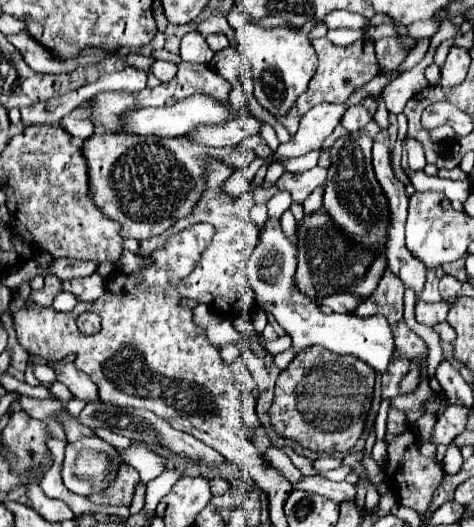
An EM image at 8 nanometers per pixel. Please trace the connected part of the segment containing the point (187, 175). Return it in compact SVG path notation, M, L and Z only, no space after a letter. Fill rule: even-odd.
M104 133L104 135L92 135L84 141L82 153L86 157L88 165L88 177L90 177L90 197L94 205L112 221L118 221L122 225L122 237L132 239L150 239L154 235L164 233L170 225L174 225L178 219L186 217L194 205L198 203L204 179L202 171L204 165L196 159L202 153L214 155L226 165L232 165L234 169L244 169L250 165L250 161L256 159L252 151L246 151L242 147L202 147L196 143L190 143L186 137L140 137L140 135L122 135L122 133Z

